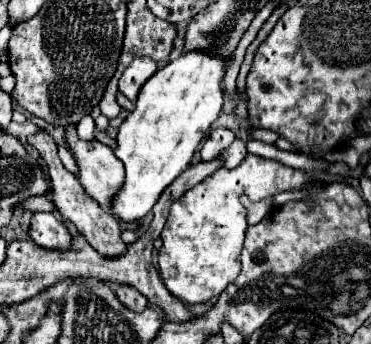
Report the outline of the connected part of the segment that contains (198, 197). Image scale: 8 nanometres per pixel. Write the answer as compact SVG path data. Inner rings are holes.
M245 156L237 168L219 168L187 190L177 202L173 202L161 232L163 246L159 250L159 272L167 290L185 304L199 304L217 298L239 276L239 254L247 228L245 208L239 196L245 194L251 202L257 202L283 190L303 188L309 180L311 178L305 172L287 168L277 160Z

